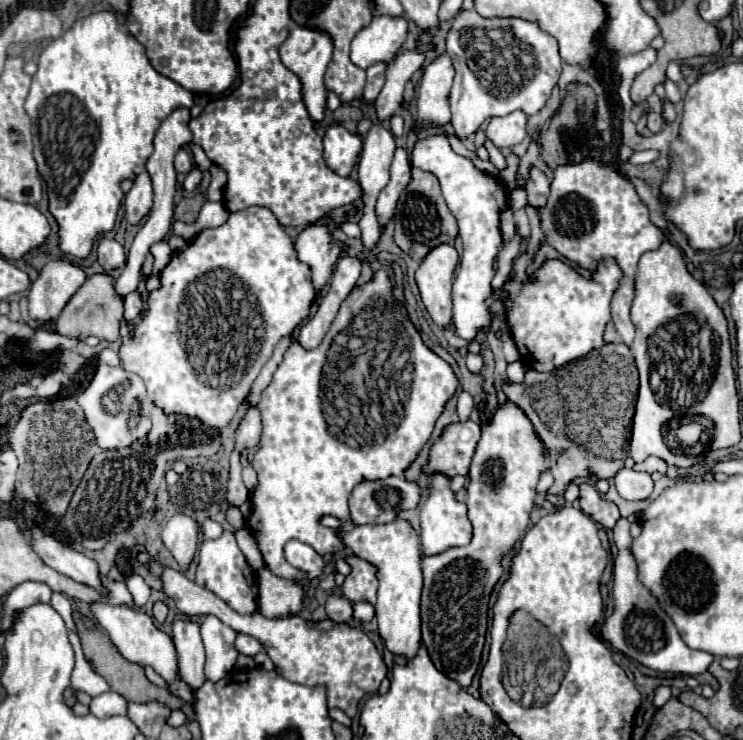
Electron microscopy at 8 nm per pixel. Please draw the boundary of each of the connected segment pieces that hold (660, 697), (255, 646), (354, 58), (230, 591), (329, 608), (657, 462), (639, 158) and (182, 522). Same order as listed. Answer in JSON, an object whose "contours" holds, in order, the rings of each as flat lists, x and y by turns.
{"contours":[[[659,686,655,691,655,696,653,699,653,704,657,708,661,708,666,704,672,697,671,688,667,686]],[[237,634,237,640,235,640,235,648,241,652,241,654,247,654,247,656,255,656,257,652,261,652,261,642,257,642,255,638,249,638,247,634]],[[377,16,351,42,351,62,359,68,369,68,377,62,389,62,401,48,407,36,409,22,399,16]],[[225,530,217,540,207,540,199,546,199,564,195,582,217,594,229,608,239,614,255,614,259,610,257,572,247,564,231,530]],[[329,596,325,612,333,622,343,622,343,624,353,622,353,604,343,596]],[[649,456,649,458,639,464,639,468,637,468,637,470,648,472,650,474,652,474,653,471,659,471,662,474,666,474,667,465,663,460,655,456]],[[643,150,643,152,635,152,629,162,633,162,633,164,647,164,647,162,655,162,657,158,659,158,657,150]],[[185,514,173,516,161,532,163,544,173,554,173,558,177,560,181,570,187,570,195,556,197,532,199,532,199,524]]]}

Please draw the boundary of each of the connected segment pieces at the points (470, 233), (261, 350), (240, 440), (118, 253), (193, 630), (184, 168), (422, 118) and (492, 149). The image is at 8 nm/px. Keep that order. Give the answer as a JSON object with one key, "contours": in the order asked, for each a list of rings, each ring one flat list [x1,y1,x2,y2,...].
{"contours":[[[443,134,417,140,411,152,411,164,415,168,429,170,439,178,445,202,457,218,459,236,463,240,463,254,453,282,453,326,457,336,473,340,479,328,489,328,489,306,485,304,485,298,491,292,493,258,501,248,499,212,507,206,507,192,495,178,477,170,469,158,455,154]],[[251,206,251,208,245,208,241,212,233,212,229,214,227,222,217,226,217,228,203,228,189,244,185,250,177,250,171,254,171,260,169,264,161,270,159,274,159,282,161,286,153,292,147,294,147,310,145,310,145,316,143,320,133,328,133,336,121,344,119,348,119,354,121,354,121,366,127,370,127,372,133,372,137,374,139,378,143,378,145,386,147,386,147,394,149,398,161,406,165,412,179,412,179,414,187,414,187,416,193,416,197,420,201,420,203,424,211,426,211,428,223,428,227,426,237,408,241,406,241,402,247,398,255,378,259,376,261,368,265,366,265,362,271,358,277,342,281,338,287,338,287,336,293,336,295,330,299,328,301,322,305,322,309,318,309,312,311,312,311,304,315,302,315,296,317,296,317,290,311,282,311,270,309,266,305,266,303,262,299,262,297,258,297,252,295,252,295,246,293,246,293,240,289,238,289,234,283,230,283,226,279,224,279,220,275,218,275,214,269,210,269,208,263,208,263,206]],[[249,406,247,414,239,422,235,430,235,450,241,454,243,450,253,450,261,440,261,412,257,406]],[[107,236,97,238,97,262,103,266,105,272,123,266,123,262,125,262,123,246]],[[177,620,173,624,173,642,179,656,181,678,189,686,199,688,205,682,205,650,199,634,199,624,193,620]],[[181,148,181,150,177,152,177,156,175,156,175,170,177,170,179,174,187,174,191,168,193,168,191,156,189,156,189,152,187,152,185,148]],[[447,54,435,56,423,70,417,96,417,120,421,126,433,122,435,126,445,126,451,120,449,112,449,90,453,84,453,64]],[[489,138,485,140,485,148,487,148,489,156,491,156,491,162,493,162,493,166,495,166,497,170,503,170,503,168,505,168,505,158,503,158,501,150,499,150,497,146,493,146,493,142,489,142]]]}

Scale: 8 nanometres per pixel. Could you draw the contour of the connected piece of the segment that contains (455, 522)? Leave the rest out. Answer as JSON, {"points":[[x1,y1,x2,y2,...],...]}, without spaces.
{"points":[[443,474,431,478,431,492,427,502,421,508,421,544,423,554,439,554,453,546,465,546,471,540,471,522,467,518,465,504,455,500,455,494,449,490,449,480]]}

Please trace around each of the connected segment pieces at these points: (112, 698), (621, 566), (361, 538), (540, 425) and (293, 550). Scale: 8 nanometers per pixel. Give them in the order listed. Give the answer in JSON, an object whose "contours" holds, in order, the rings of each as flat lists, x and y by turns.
{"contours":[[[107,690,107,692,103,692,91,700,89,710,97,718,109,718,115,714,125,714,127,712,127,700,121,694]],[[619,518,613,528,613,540,617,546,615,566,613,566,613,614,603,618,599,624,599,636,609,642,615,650,623,652,625,656,641,662,643,666,657,670,657,672,675,672,675,674,703,674,709,664,715,660,713,654,705,654,703,650,689,650,685,642,681,642,681,636,677,634,677,628,673,626,673,620,661,610,657,598,649,594,649,588,637,578,637,560,631,552,631,534,629,534,629,520]],[[395,520,391,524,379,526,355,526,349,532,337,532,347,548,353,550,355,556,371,562,377,568,379,590,375,616,379,622,379,634,385,642,385,648,403,658,415,658,421,646,421,618,419,618,419,600,423,588,421,576,421,550,419,536,405,520]],[[603,344,603,348,593,350,587,356,573,360,561,368,555,368,551,374,527,370,521,384,507,380,501,382,501,388,509,400,525,410,543,444,547,446,551,474,555,478,553,486,549,488,551,494,563,494,565,488,579,476,591,478,591,482,595,482,597,478,609,480,623,468,639,390,637,366,627,344]],[[289,540,283,548,283,554,293,568,301,570,307,576,307,580,321,576,327,566,327,560,321,554,317,554,309,544,303,544,299,540]]]}

